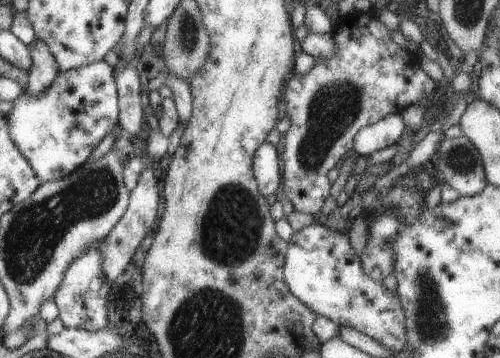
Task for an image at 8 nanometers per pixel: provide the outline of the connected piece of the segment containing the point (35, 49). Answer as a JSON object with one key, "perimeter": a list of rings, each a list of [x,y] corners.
{"perimeter":[[[34,39],[28,46],[32,55],[32,69],[28,72],[28,86],[25,90],[30,95],[44,93],[58,74],[58,65],[54,63],[54,55],[50,55],[48,45],[40,39]]]}

